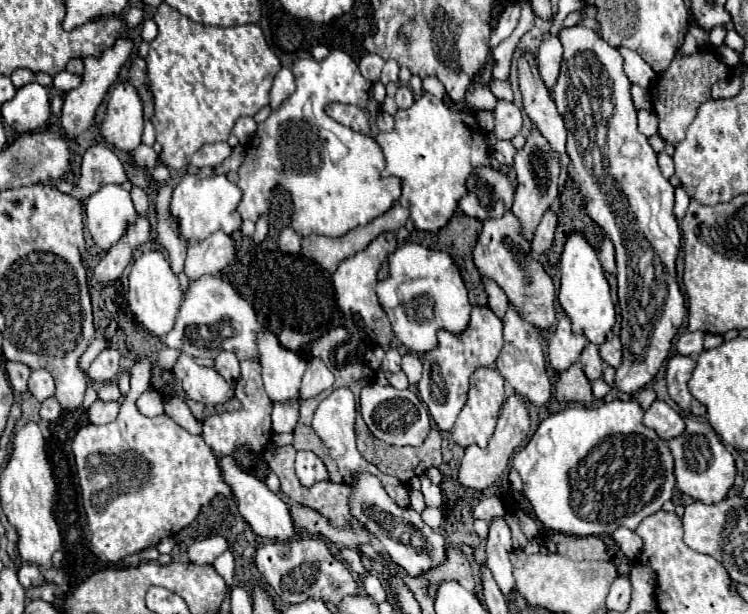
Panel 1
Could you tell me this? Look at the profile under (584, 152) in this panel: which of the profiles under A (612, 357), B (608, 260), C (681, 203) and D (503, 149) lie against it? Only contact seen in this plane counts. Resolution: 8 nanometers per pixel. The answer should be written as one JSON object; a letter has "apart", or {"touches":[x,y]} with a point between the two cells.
{"A":{"touches":[621,352]},"B":{"touches":[614,253]},"C":{"touches":[673,206]},"D":"apart"}

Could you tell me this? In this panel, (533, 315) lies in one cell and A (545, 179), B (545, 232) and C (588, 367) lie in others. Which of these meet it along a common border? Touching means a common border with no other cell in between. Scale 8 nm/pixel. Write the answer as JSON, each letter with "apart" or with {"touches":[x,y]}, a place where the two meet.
{"A":{"touches":[519,227]},"B":{"touches":[531,252]},"C":"apart"}

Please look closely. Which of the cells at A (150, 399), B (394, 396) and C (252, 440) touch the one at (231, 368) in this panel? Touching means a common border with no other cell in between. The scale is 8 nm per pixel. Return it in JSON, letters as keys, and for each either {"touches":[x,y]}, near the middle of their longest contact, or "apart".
{"A":"apart","B":"apart","C":{"touches":[239,373]}}

